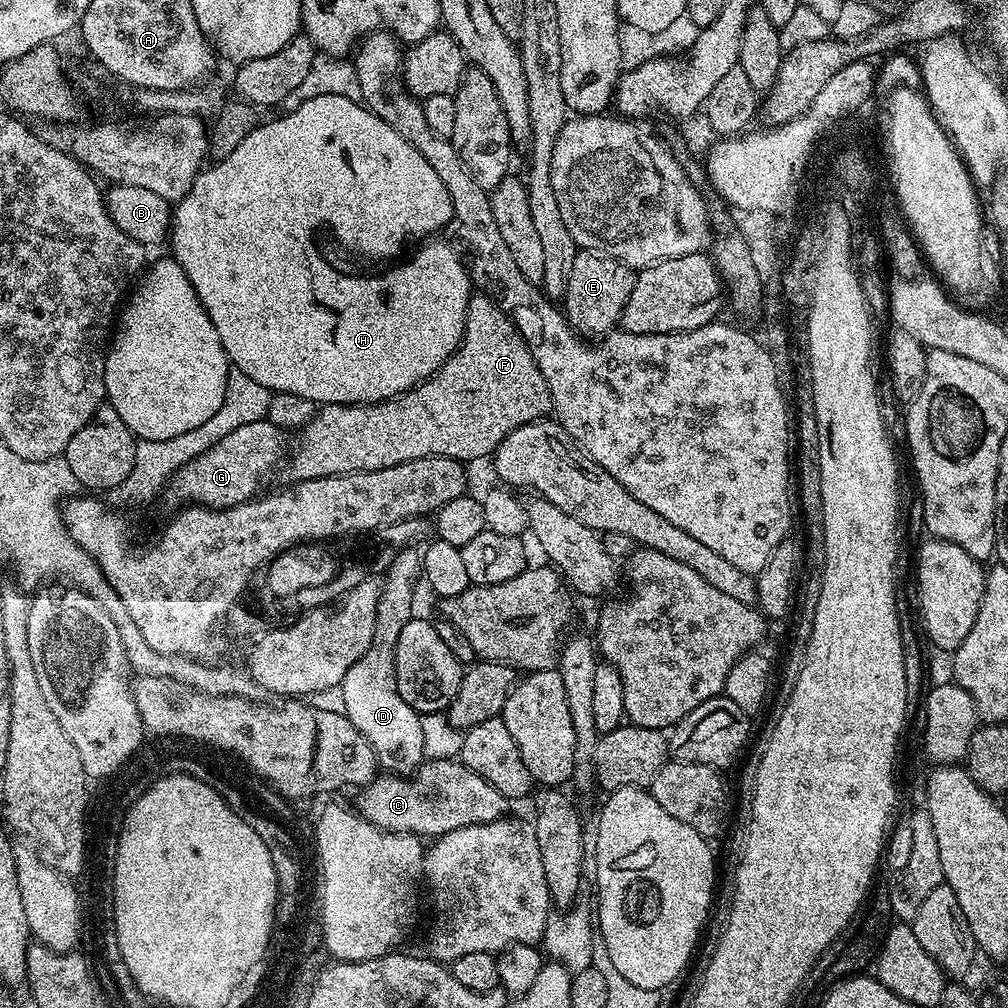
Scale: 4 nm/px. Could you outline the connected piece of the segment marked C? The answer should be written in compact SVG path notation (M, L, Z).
M458 758L429 759L411 776L378 774L361 792L360 816L382 831L412 833L419 838L435 838L471 824L488 824L501 819L510 808L505 796Z

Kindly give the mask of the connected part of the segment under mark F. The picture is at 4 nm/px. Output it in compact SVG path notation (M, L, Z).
M472 294L468 297L468 309L466 310L466 322L464 323L464 336L456 352L447 360L441 368L432 376L425 378L421 384L416 384L410 391L395 396L389 400L379 400L377 404L325 404L317 407L316 412L299 429L296 440L296 449L292 452L292 480L317 480L323 476L341 476L347 472L369 472L370 470L386 470L386 466L398 466L402 462L410 462L427 456L445 456L454 458L461 462L467 462L483 455L492 456L497 446L511 431L527 423L534 423L536 420L545 419L552 407L552 399L546 386L546 378L542 370L534 362L522 334L512 324L511 315L505 309L499 308L489 296L483 294Z

